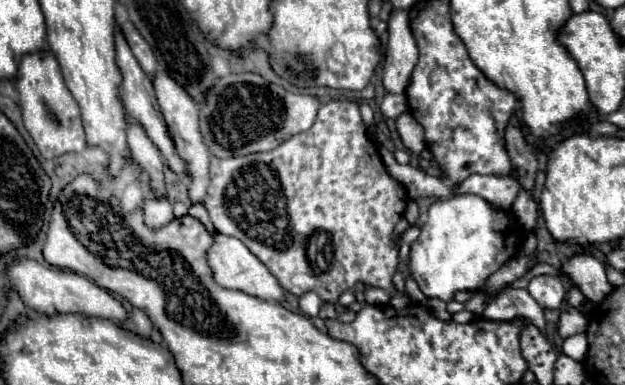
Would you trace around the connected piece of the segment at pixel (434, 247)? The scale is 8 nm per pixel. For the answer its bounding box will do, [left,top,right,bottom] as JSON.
[408,194,518,302]

